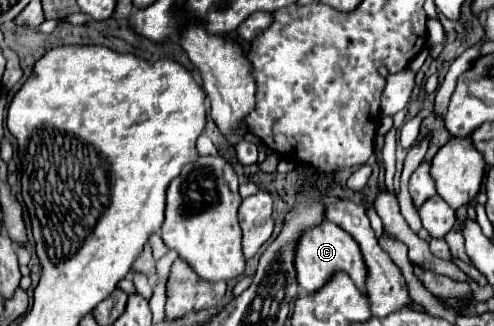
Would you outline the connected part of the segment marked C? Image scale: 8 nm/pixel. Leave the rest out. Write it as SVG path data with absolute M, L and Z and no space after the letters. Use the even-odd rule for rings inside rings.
M329 220L303 232L303 240L299 240L299 248L295 252L295 268L299 286L305 294L319 292L337 272L345 272L351 276L361 294L367 296L367 266L363 260L363 252L351 234L347 234L337 224L331 224Z

